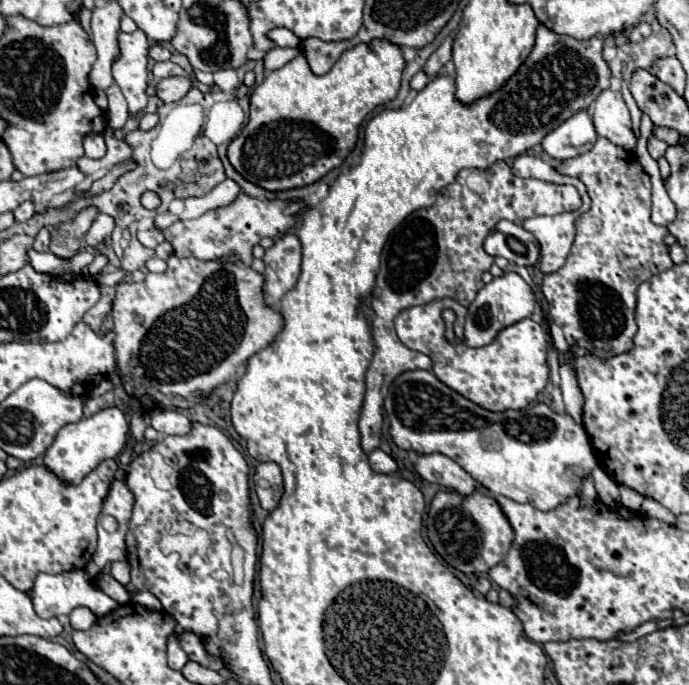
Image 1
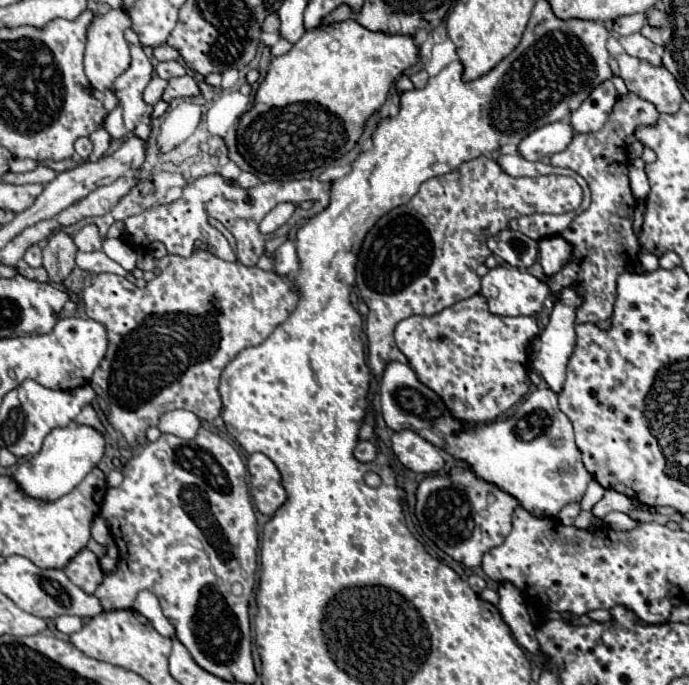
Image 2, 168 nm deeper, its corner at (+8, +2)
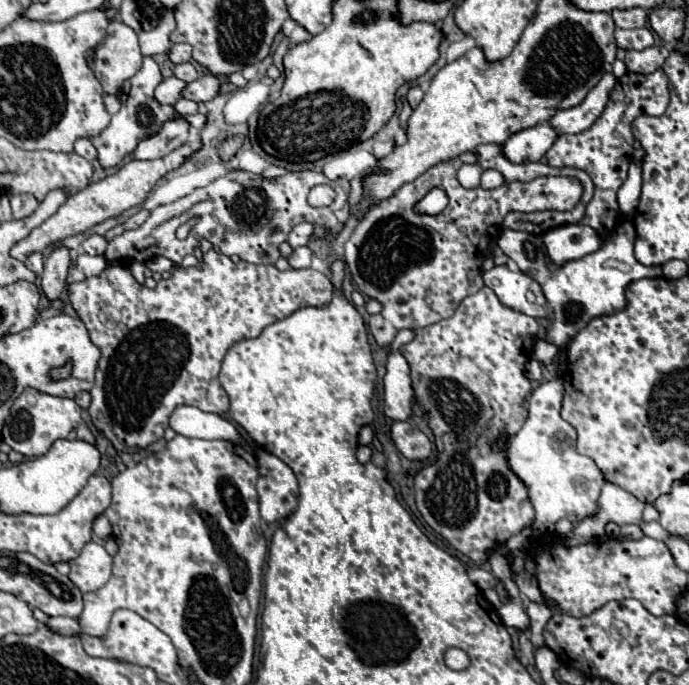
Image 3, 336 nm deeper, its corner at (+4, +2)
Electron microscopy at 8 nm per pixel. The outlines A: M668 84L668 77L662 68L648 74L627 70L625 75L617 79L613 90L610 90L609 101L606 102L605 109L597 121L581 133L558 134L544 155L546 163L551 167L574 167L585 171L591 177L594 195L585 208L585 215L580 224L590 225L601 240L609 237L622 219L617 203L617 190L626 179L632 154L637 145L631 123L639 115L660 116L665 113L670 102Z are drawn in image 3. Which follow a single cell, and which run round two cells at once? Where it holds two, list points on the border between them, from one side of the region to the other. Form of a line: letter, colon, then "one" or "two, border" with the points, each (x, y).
A: one

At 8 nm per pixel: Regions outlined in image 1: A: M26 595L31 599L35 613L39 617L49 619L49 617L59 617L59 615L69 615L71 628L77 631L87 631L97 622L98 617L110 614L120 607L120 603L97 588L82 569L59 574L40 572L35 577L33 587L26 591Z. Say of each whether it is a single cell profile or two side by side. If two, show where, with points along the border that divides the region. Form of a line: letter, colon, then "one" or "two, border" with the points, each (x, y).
A: two, border (69, 615), (77, 606), (84, 606), (97, 617)

